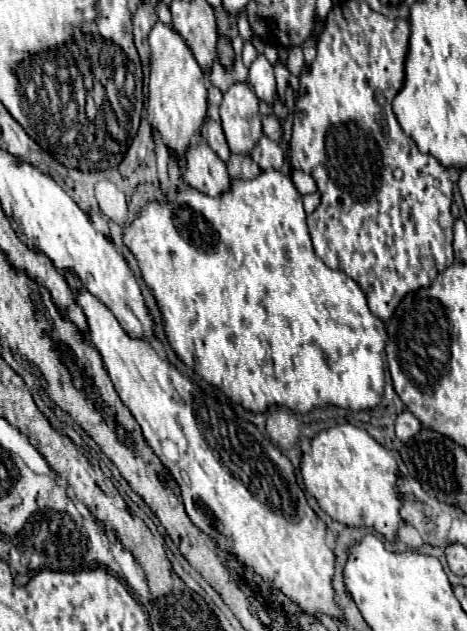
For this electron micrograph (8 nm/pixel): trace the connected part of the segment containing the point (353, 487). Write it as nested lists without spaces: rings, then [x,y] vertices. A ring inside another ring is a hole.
[[[339,424],[319,432],[311,440],[311,454],[301,458],[305,488],[335,522],[351,528],[375,530],[389,542],[397,540],[397,530],[405,524],[399,516],[401,498],[395,492],[397,468],[391,450],[383,448],[365,430],[353,424]]]

